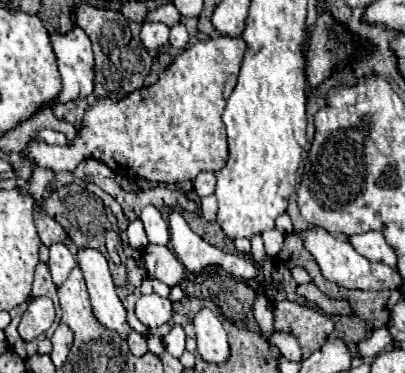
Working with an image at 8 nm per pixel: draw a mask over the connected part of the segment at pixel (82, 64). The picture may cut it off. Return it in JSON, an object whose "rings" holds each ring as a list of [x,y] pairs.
{"rings":[[[74,27],[66,35],[52,35],[52,47],[62,73],[62,91],[56,103],[90,95],[94,91],[94,55],[88,35]]]}

